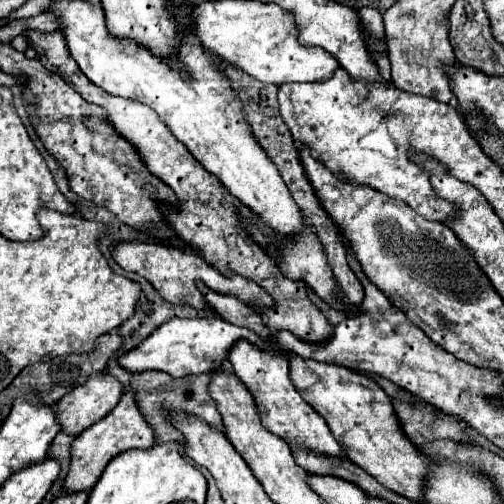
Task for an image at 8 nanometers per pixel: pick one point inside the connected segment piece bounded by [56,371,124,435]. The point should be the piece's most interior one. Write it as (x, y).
(84, 405)

